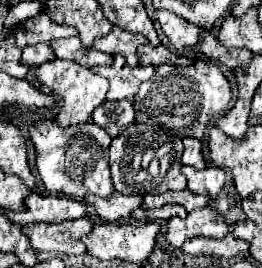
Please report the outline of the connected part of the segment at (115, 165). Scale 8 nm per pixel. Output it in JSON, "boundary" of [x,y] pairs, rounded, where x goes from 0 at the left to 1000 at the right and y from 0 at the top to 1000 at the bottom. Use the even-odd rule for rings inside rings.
{"boundary":[[[557,459],[489,466],[450,511],[420,534],[420,653],[435,705],[473,728],[595,728],[626,713],[702,713],[710,668],[687,646],[687,578],[695,578],[695,519],[656,504],[649,489],[611,489],[611,474],[565,474]]]}

